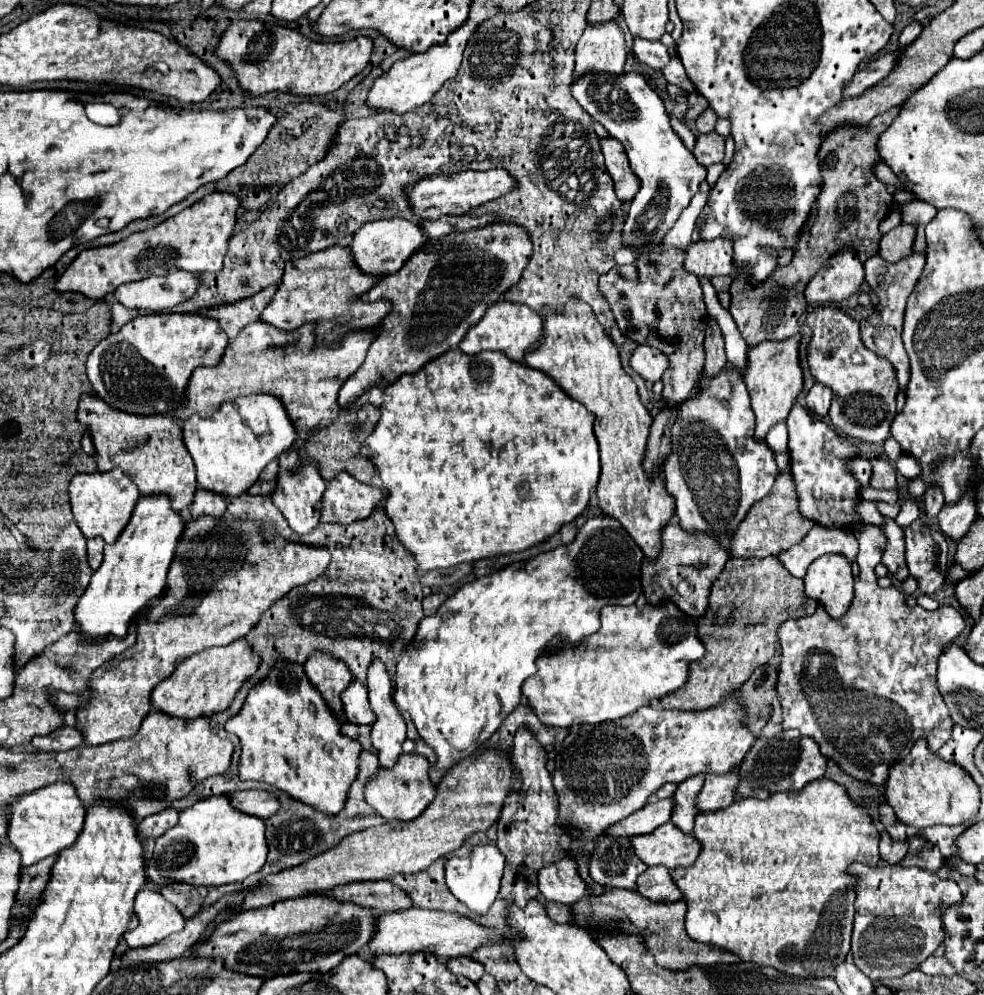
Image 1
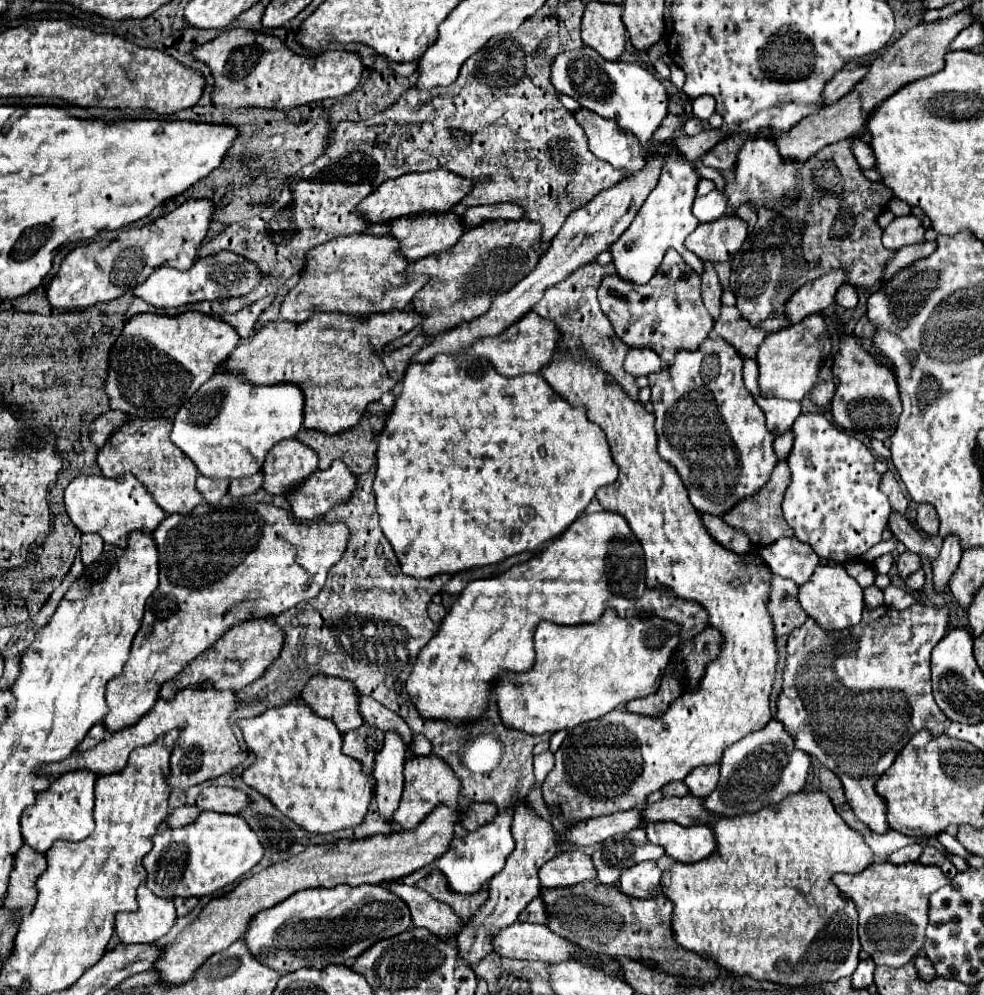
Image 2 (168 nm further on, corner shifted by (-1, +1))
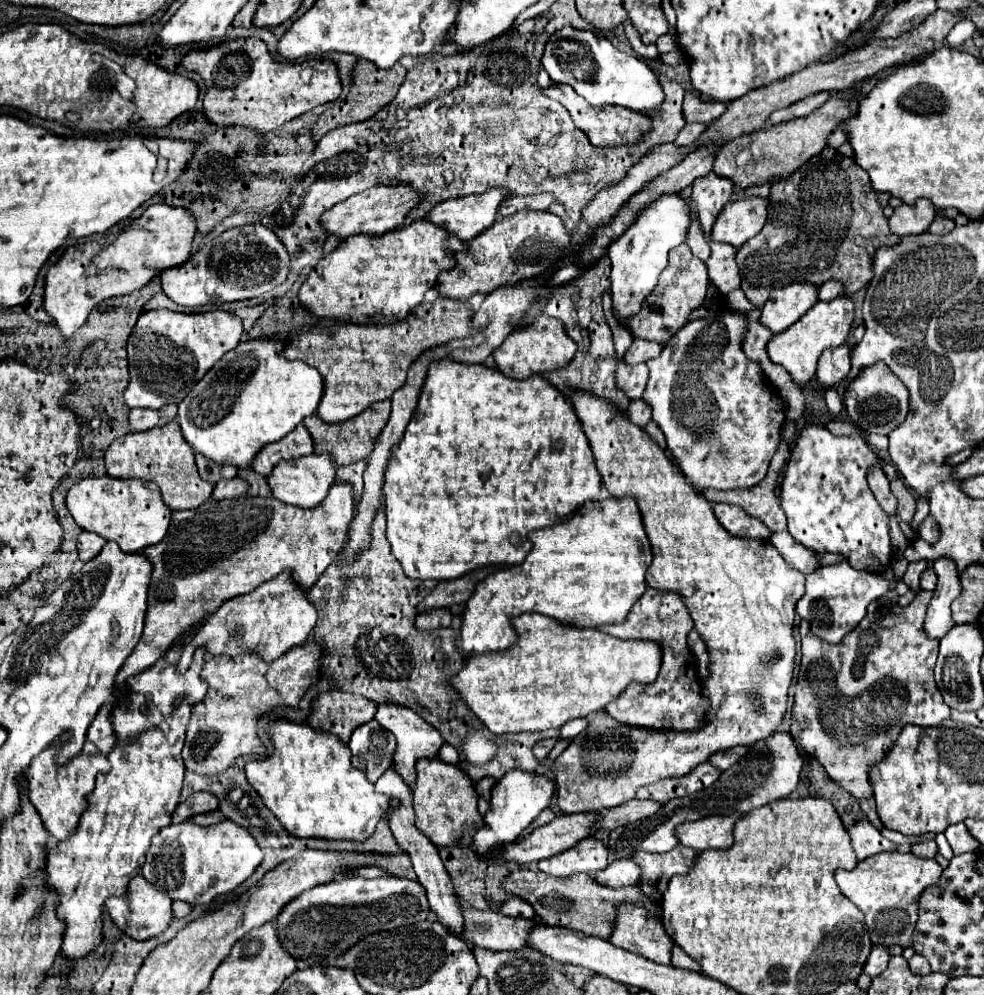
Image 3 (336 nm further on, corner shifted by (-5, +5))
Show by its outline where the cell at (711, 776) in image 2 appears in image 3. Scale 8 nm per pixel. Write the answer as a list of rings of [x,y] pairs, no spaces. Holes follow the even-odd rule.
[[[739,747],[739,749],[727,749],[727,751],[713,753],[713,755],[709,757],[709,763],[711,763],[713,767],[717,767],[719,771],[725,771],[725,769],[729,769],[743,753],[747,753],[747,749],[749,749],[749,747]]]

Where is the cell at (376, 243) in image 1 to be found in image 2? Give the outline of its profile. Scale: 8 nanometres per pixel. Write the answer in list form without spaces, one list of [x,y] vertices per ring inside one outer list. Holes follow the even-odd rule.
[[[455,209],[451,213],[443,213],[443,217],[403,217],[391,221],[391,231],[395,239],[399,239],[401,251],[411,259],[421,259],[433,253],[443,253],[443,249],[453,247],[459,237],[465,233],[463,221]]]

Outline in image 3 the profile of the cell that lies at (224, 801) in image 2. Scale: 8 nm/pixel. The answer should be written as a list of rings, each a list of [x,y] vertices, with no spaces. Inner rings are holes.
[[[197,791],[193,793],[185,803],[179,803],[179,807],[173,813],[173,823],[183,823],[183,819],[193,817],[195,813],[209,813],[219,809],[219,797],[209,791]]]

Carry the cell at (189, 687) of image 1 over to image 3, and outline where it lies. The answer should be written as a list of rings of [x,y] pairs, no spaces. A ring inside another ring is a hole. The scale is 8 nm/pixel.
[[[281,573],[279,577],[273,577],[271,581],[259,585],[255,591],[223,603],[205,621],[203,629],[199,629],[199,633],[183,645],[177,671],[185,673],[193,661],[195,651],[201,647],[207,651],[209,657],[239,657],[243,653],[255,653],[265,661],[275,661],[289,649],[305,643],[313,631],[315,621],[317,611],[307,601],[307,593],[295,589],[295,585],[287,581],[287,573]]]

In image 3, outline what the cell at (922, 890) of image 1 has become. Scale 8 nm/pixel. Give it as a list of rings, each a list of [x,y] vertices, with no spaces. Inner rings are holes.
[[[895,851],[867,857],[851,871],[837,869],[835,881],[843,895],[863,911],[873,945],[901,945],[907,949],[913,945],[919,897],[927,887],[939,883],[941,873],[943,867],[935,859],[921,859],[913,853]]]

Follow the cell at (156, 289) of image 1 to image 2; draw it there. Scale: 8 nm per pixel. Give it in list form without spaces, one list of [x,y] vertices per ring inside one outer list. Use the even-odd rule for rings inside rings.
[[[219,251],[215,255],[199,257],[195,265],[187,271],[177,271],[169,267],[161,267],[153,271],[145,283],[135,287],[135,295],[151,303],[153,307],[169,309],[169,307],[181,307],[199,301],[221,301],[231,297],[243,297],[253,289],[257,289],[259,283],[261,283],[261,273],[253,261],[247,261],[239,253]]]

